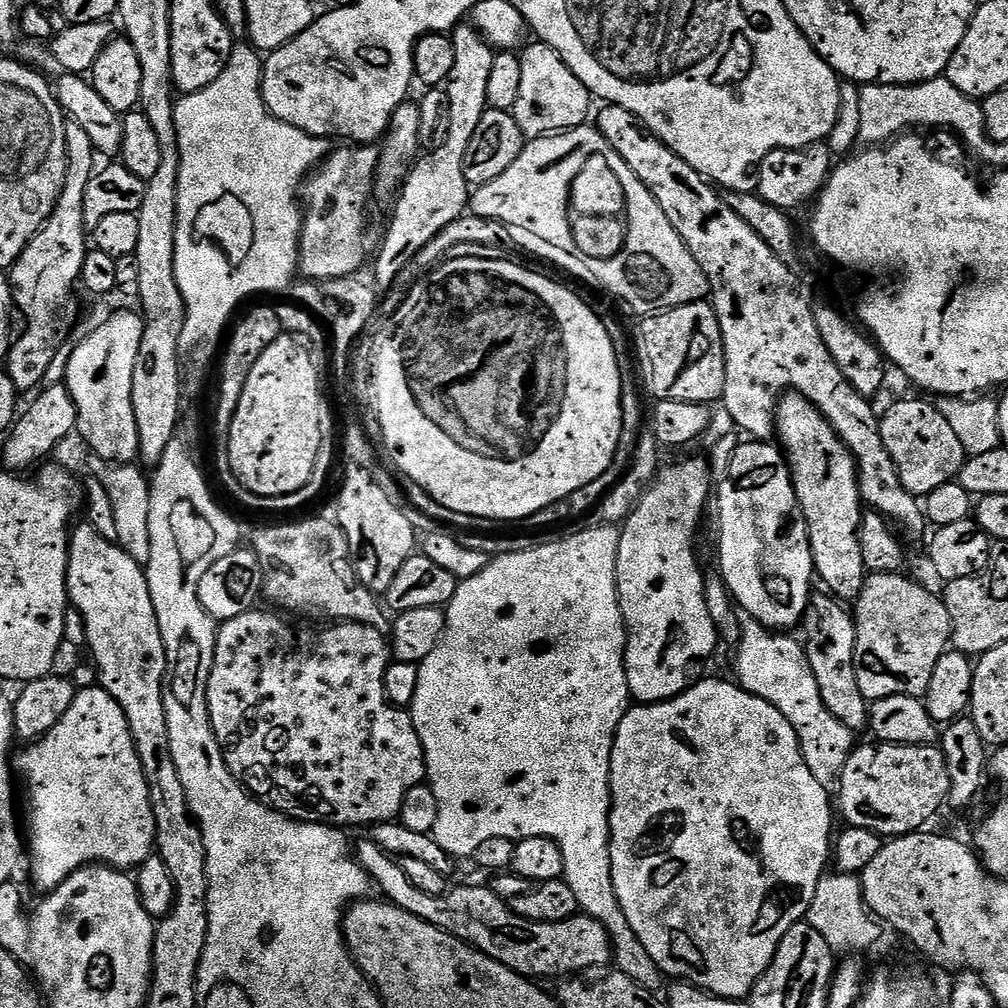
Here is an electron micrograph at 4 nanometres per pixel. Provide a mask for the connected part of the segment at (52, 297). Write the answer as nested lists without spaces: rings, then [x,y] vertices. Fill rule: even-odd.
[[[65,119],[64,133],[68,165],[60,197],[48,215],[48,221],[36,231],[10,269],[12,302],[15,311],[24,315],[24,333],[21,336],[19,333],[11,345],[6,371],[21,393],[31,388],[39,389],[49,379],[48,371],[76,324],[72,291],[78,288],[84,258],[90,251],[90,240],[84,226],[86,186],[90,186],[90,178],[98,171],[98,153],[92,147],[90,134],[86,134],[78,122]]]

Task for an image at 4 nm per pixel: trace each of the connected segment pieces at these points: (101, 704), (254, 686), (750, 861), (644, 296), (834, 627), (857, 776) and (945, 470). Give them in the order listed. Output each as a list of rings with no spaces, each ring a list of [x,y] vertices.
[[[103,686],[79,689],[58,726],[25,748],[28,749],[20,757],[15,757],[14,768],[28,779],[32,817],[28,820],[26,840],[32,843],[32,876],[38,887],[57,888],[77,870],[89,866],[136,870],[154,855],[158,845],[152,785],[138,758],[130,722],[120,703]]]
[[[253,610],[246,614],[238,614],[238,618],[230,618],[223,621],[219,625],[216,633],[216,649],[214,650],[214,666],[210,674],[210,682],[208,683],[208,709],[210,710],[210,718],[212,719],[212,729],[218,738],[221,748],[226,750],[226,759],[228,768],[232,771],[232,775],[256,797],[257,800],[264,801],[270,808],[276,809],[277,812],[284,813],[285,816],[292,817],[293,820],[305,820],[308,824],[331,824],[339,826],[341,829],[356,828],[359,824],[368,824],[367,826],[379,826],[395,821],[402,810],[402,802],[406,798],[406,794],[419,784],[425,783],[426,769],[424,767],[424,747],[418,738],[418,730],[414,726],[411,715],[403,707],[397,706],[388,699],[386,692],[386,676],[388,674],[388,665],[390,663],[390,644],[386,639],[385,633],[380,632],[377,628],[371,628],[368,624],[349,624],[347,622],[336,622],[331,626],[324,626],[321,632],[296,632],[296,628],[285,618],[279,611],[260,612],[261,610]]]
[[[708,679],[697,680],[682,695],[663,700],[661,704],[637,703],[629,707],[618,726],[610,758],[612,881],[618,902],[626,914],[626,922],[630,922],[634,934],[638,934],[638,942],[646,946],[646,954],[654,958],[665,977],[676,976],[672,978],[695,984],[713,996],[739,1000],[747,997],[756,987],[760,975],[770,966],[784,935],[807,917],[808,907],[814,902],[818,882],[826,874],[827,868],[824,867],[830,864],[830,853],[834,848],[834,804],[828,801],[829,789],[824,788],[814,774],[810,774],[810,766],[806,766],[802,758],[798,734],[794,734],[794,726],[782,718],[778,709],[760,696],[750,694],[731,679]]]
[[[629,175],[626,180],[627,236],[624,248],[614,258],[606,261],[583,261],[584,268],[609,292],[620,300],[625,300],[639,314],[655,314],[683,304],[703,301],[709,295],[708,279],[698,266],[694,254],[682,242],[678,230],[670,226],[670,218],[662,214],[662,206],[642,186],[638,177]]]
[[[828,594],[823,595],[813,595],[808,610],[804,613],[802,629],[804,628],[805,634],[808,635],[808,640],[803,641],[804,653],[808,656],[810,670],[814,670],[822,702],[826,702],[830,714],[834,714],[834,718],[838,718],[847,728],[864,730],[868,728],[870,702],[858,686],[856,621],[853,613],[844,609],[847,607],[841,601]]]
[[[871,742],[853,747],[850,758],[840,775],[838,793],[838,812],[848,819],[847,823],[854,828],[876,832],[882,838],[908,836],[919,832],[924,824],[940,807],[945,807],[950,790],[950,774],[946,758],[939,747],[927,744],[882,744]]]
[[[900,400],[897,404],[890,405],[880,416],[880,433],[890,458],[894,458],[894,466],[902,478],[902,486],[906,486],[906,490],[917,498],[929,496],[934,490],[938,490],[938,486],[951,484],[959,477],[960,467],[966,459],[964,441],[958,438],[958,434],[954,434],[950,422],[942,418],[935,403],[927,404],[924,400]]]

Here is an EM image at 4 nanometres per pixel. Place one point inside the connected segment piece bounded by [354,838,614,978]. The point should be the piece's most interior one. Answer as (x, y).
(477, 916)

